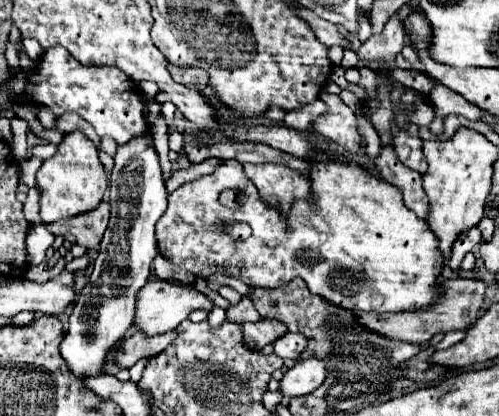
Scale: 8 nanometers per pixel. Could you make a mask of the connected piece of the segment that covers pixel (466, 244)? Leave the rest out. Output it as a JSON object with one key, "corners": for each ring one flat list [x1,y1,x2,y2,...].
{"corners":[[473,227,473,229,465,231,463,235,459,235,457,241,455,241,455,245,453,245,453,249,451,249,451,257,449,257,447,265,449,265,451,269,459,269,459,265,461,265,465,253,473,251,473,247,475,247,479,241,481,241,481,233,479,233,477,227]]}

